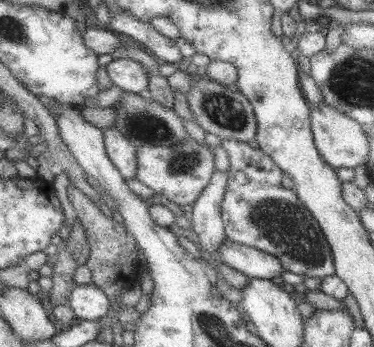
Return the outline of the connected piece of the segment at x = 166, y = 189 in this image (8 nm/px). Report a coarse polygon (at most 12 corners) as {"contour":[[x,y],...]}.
{"contour":[[193,138],[138,148],[136,179],[179,206],[194,204],[215,171]]}

